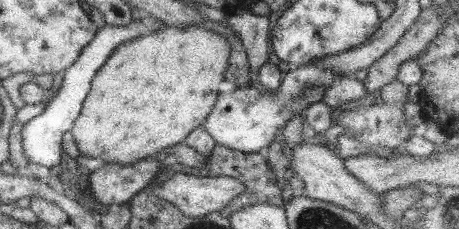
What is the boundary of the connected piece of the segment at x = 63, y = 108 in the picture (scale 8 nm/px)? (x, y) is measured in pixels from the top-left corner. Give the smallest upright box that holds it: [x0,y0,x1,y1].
[21,23,141,169]

